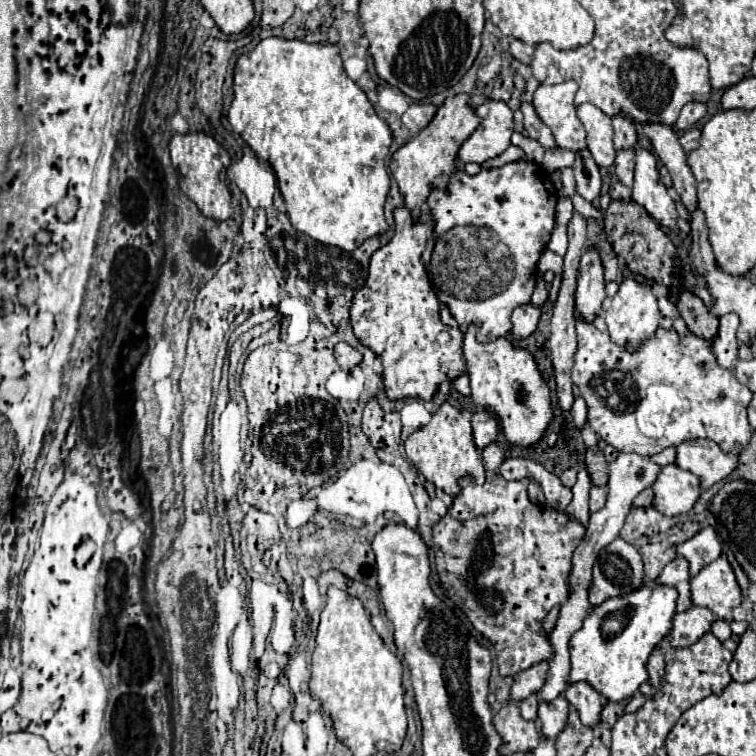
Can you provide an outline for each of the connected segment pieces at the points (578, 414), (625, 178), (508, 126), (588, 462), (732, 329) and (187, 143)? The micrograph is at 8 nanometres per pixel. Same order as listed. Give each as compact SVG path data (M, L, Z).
M577 398L573 408L571 408L571 416L573 416L573 424L581 430L587 422L587 406L585 406L585 400L583 398Z
M623 150L617 154L615 158L615 174L619 178L619 182L623 182L625 186L633 184L633 168L635 168L635 150Z
M485 100L475 108L481 118L479 128L461 144L457 158L463 162L483 164L509 148L513 134L513 112L501 100Z
M597 446L587 448L587 452L585 452L585 466L587 466L587 472L591 476L593 486L605 486L607 484L607 478L609 478L607 462L605 462L603 452Z
M735 314L723 316L719 320L717 336L709 342L717 358L717 364L725 370L735 370L735 364L737 364L737 348L739 348L739 342L735 340L737 326L739 326L739 318Z
M189 132L189 134L175 134L169 142L171 162L179 170L179 186L181 190L197 204L197 208L213 218L213 220L227 220L233 214L231 208L231 194L227 190L227 166L229 154L207 134L203 132Z

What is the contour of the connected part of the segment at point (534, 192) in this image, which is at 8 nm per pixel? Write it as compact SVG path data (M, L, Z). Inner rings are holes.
M517 160L501 168L481 170L475 176L469 176L465 172L455 172L447 188L449 192L433 190L431 196L427 198L427 206L431 210L431 216L435 218L433 230L439 238L435 242L433 256L430 255L430 251L424 251L422 261L425 266L429 266L429 280L437 298L449 306L453 318L459 322L459 328L467 330L469 324L475 324L479 330L477 340L493 342L511 332L511 312L519 304L531 302L535 276L537 276L535 264L543 248L547 246L547 240L551 238L551 230L555 224L553 218L555 218L557 192L549 180L549 174L545 174L545 170L539 164L529 162L529 160ZM459 224L477 224L485 228L471 228L471 226L459 226Z

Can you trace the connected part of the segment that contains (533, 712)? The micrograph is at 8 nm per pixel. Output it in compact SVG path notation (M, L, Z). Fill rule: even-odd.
M531 694L529 698L525 698L521 704L519 704L519 708L521 708L521 716L525 718L525 720L535 720L537 718L537 696L535 694Z

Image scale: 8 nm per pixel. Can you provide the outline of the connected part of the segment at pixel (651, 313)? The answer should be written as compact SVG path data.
M623 278L617 294L613 296L611 308L605 312L605 322L611 334L611 340L619 346L639 348L645 338L651 338L661 322L661 312L657 308L657 298L651 294L651 286L647 282L637 282L633 278Z

